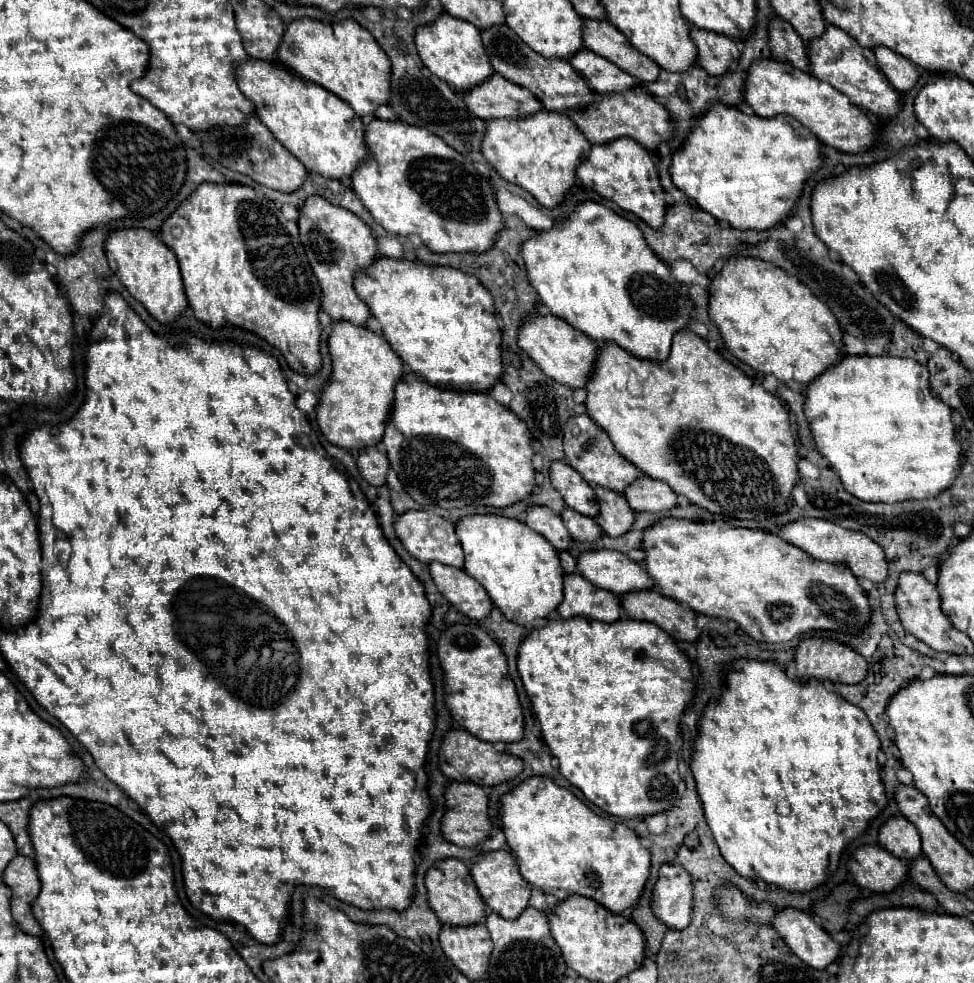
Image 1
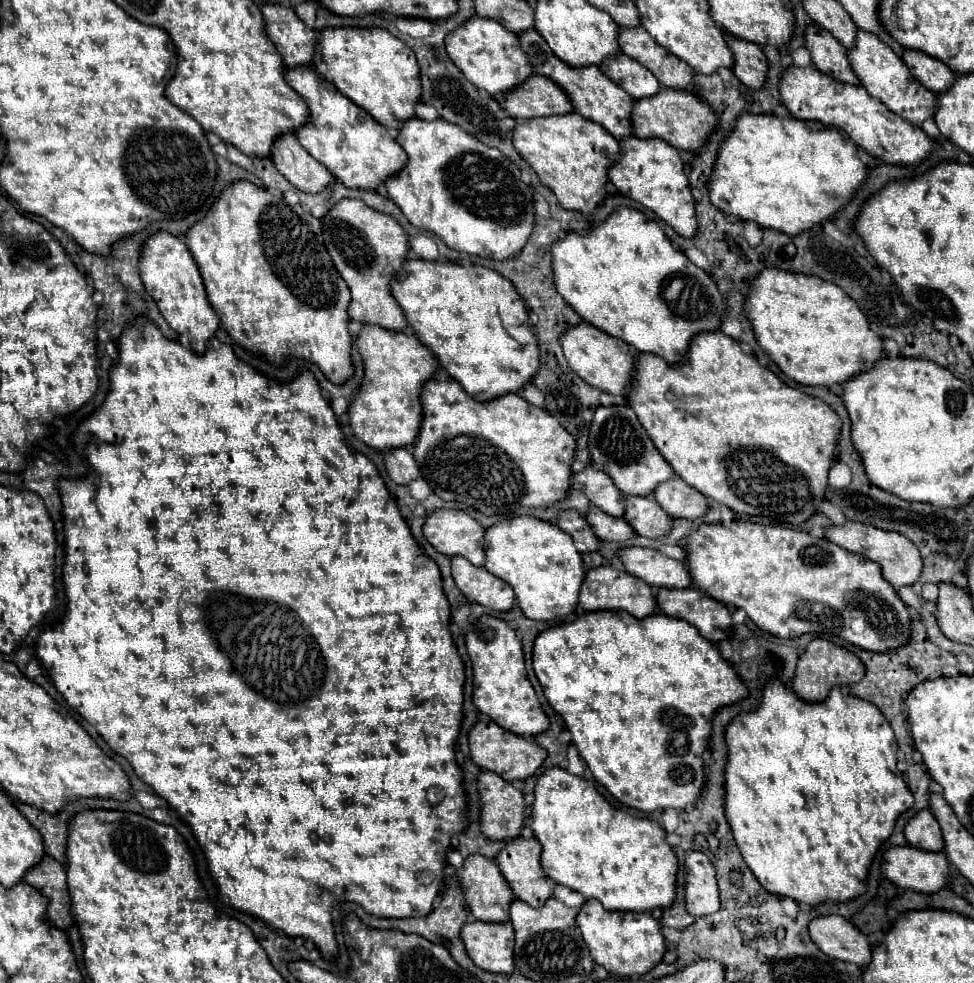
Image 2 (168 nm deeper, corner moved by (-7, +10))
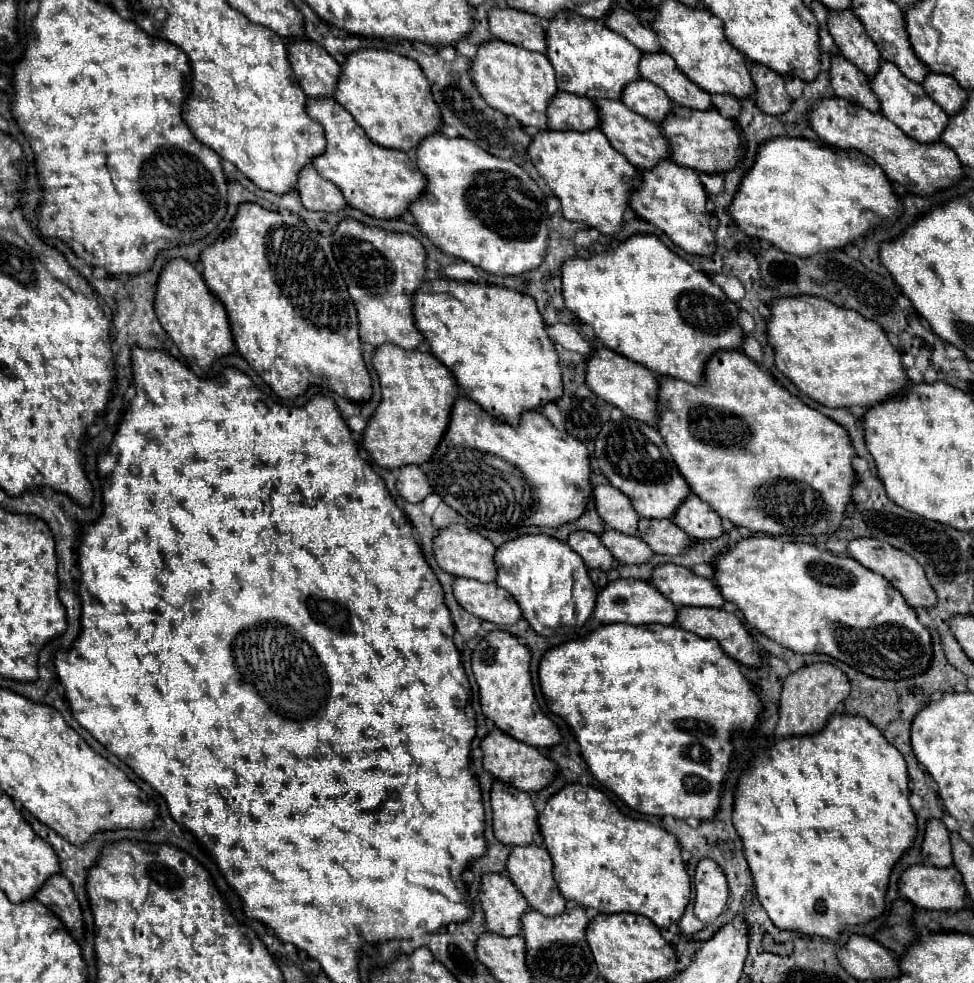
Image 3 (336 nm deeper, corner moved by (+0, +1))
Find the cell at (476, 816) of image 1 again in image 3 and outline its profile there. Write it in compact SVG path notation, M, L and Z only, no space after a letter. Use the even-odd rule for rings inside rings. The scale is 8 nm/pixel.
M494 781L490 801L494 837L508 847L530 845L538 833L538 813L530 795L502 781Z

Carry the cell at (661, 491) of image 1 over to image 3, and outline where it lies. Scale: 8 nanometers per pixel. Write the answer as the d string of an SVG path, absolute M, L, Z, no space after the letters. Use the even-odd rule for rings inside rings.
M688 495L688 501L684 501L680 509L676 509L672 523L684 529L692 539L714 539L724 531L720 517L696 495Z

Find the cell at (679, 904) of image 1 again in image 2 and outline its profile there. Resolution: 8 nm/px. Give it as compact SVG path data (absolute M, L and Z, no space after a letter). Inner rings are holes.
M687 852L685 870L687 912L695 918L717 912L721 908L721 898L713 862L703 852Z

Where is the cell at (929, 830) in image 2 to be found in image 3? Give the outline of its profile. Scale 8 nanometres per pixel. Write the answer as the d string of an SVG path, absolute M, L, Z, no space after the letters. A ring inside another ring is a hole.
M928 819L920 853L922 853L922 863L926 863L926 865L934 865L934 867L952 865L948 829L944 827L944 823L940 819Z

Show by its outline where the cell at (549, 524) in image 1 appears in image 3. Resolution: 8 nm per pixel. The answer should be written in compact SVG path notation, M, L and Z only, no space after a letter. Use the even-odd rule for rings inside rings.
M574 531L570 533L568 541L566 541L586 563L588 569L602 569L602 571L610 571L612 567L612 553L600 543L600 539L590 533L590 531Z

